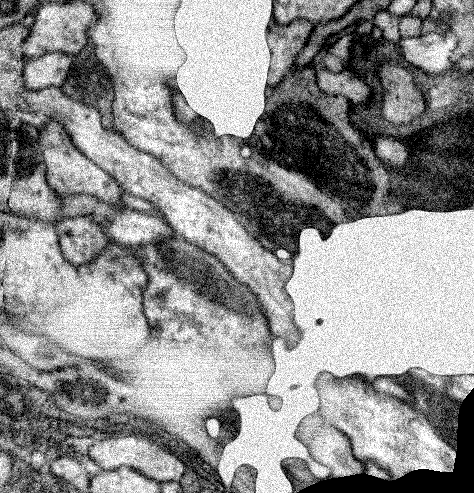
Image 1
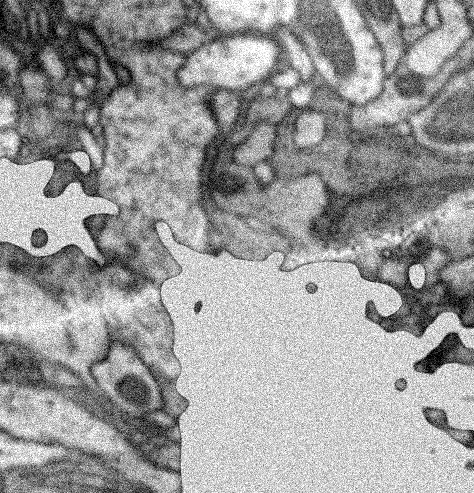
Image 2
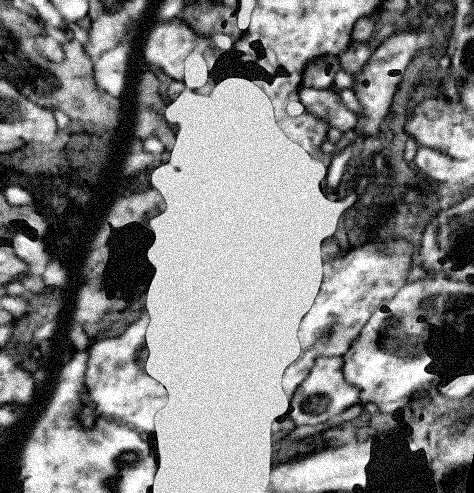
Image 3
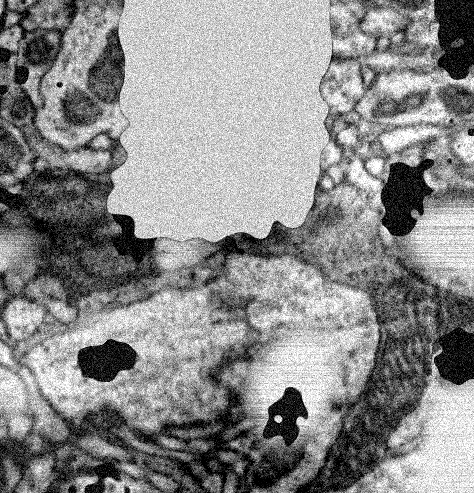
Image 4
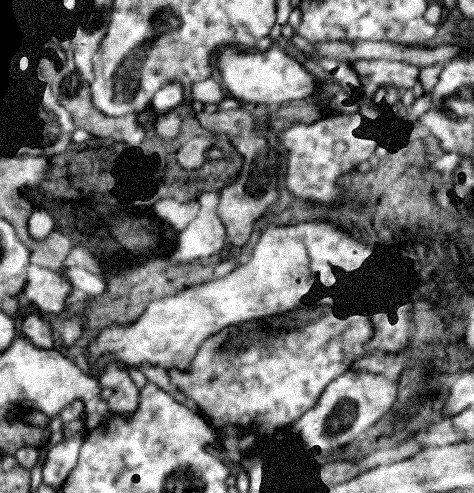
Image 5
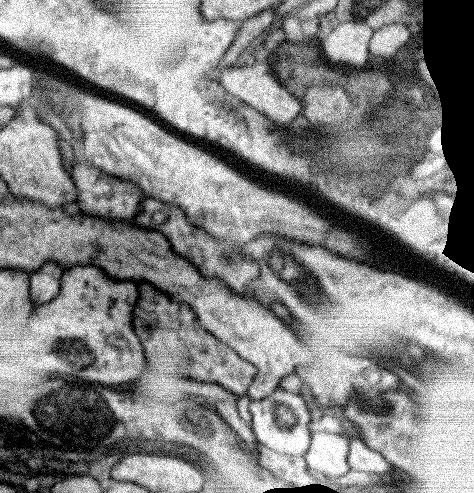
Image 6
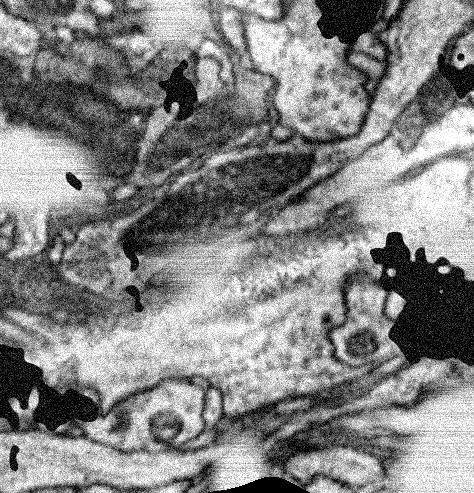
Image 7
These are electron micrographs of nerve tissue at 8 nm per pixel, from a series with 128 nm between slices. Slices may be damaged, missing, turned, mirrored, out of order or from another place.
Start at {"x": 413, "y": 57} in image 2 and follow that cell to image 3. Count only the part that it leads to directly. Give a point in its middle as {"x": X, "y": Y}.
{"x": 50, "y": 48}

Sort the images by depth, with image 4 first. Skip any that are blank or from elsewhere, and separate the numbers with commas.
4, 5, 2, 3, 7, 1, 6

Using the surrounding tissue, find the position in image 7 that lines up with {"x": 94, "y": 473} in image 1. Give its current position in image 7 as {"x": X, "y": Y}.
{"x": 355, "y": 480}

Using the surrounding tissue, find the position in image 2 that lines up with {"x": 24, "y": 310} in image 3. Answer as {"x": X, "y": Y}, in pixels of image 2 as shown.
{"x": 460, "y": 305}

